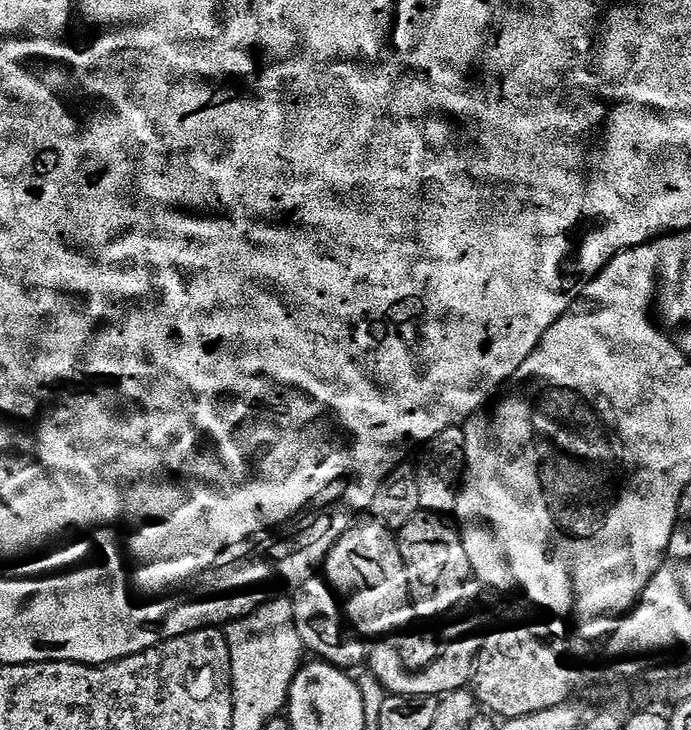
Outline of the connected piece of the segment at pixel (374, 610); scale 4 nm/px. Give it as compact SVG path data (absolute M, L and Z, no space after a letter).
M365 520L365 524L353 523L338 537L336 545L324 559L322 576L333 592L341 597L348 596L348 601L343 601L342 611L347 623L361 637L388 638L391 632L403 633L411 625L408 623L414 620L406 566L402 562L400 546L393 529L387 528L379 520Z

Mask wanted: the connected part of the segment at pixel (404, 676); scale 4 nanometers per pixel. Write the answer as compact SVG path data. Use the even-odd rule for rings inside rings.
M473 634L463 636L460 640L453 640L443 645L440 657L421 672L408 672L400 661L399 647L388 645L388 642L376 642L367 649L366 668L370 675L377 680L389 696L442 697L454 690L468 688L472 682L474 666L478 658L481 637Z

